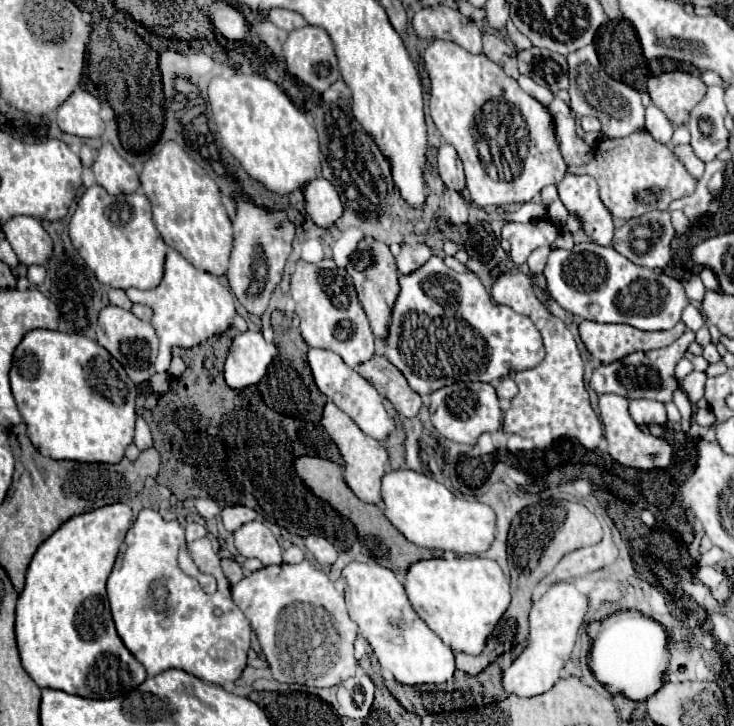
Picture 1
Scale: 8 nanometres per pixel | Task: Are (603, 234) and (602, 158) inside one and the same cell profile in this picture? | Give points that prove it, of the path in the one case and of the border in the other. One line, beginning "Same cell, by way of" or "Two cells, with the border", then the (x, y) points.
Two cells, with the border (566, 174), (587, 174), (594, 177), (603, 205), (607, 207), (616, 220)

